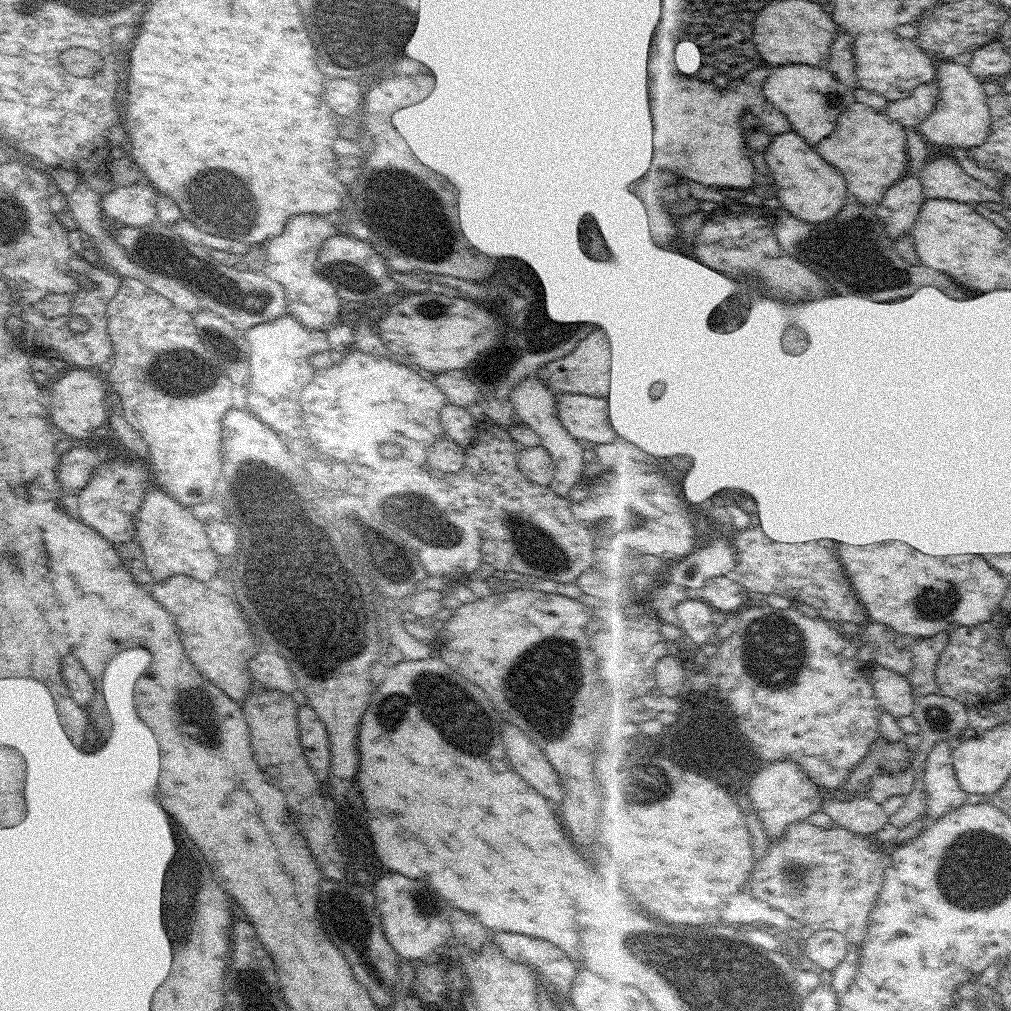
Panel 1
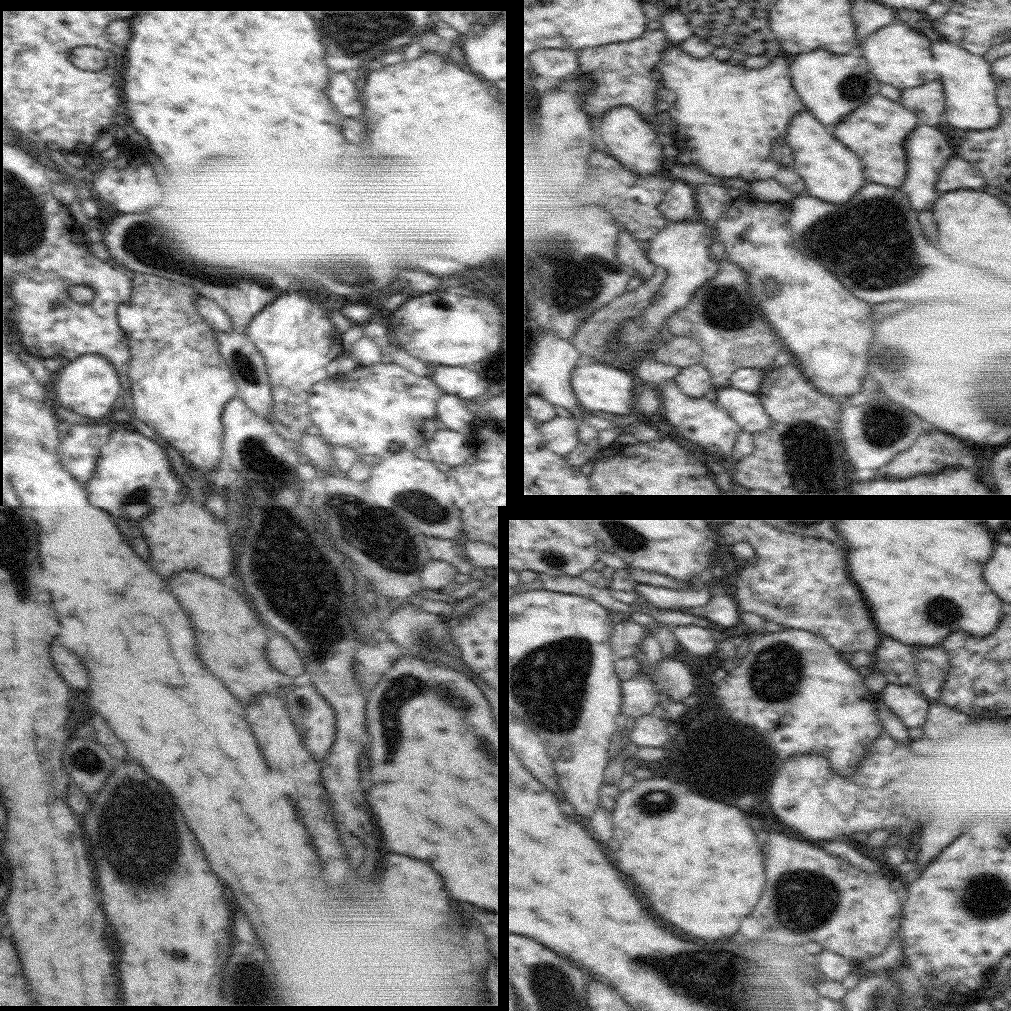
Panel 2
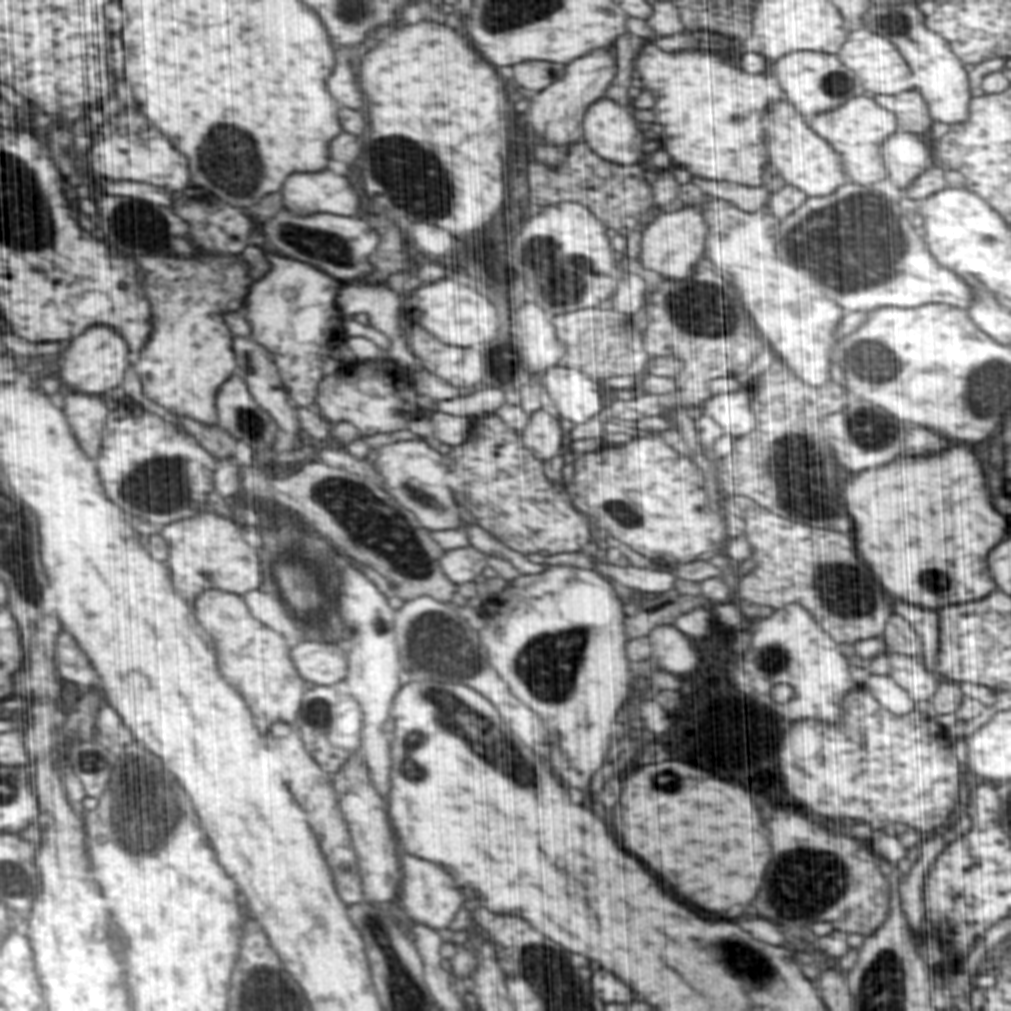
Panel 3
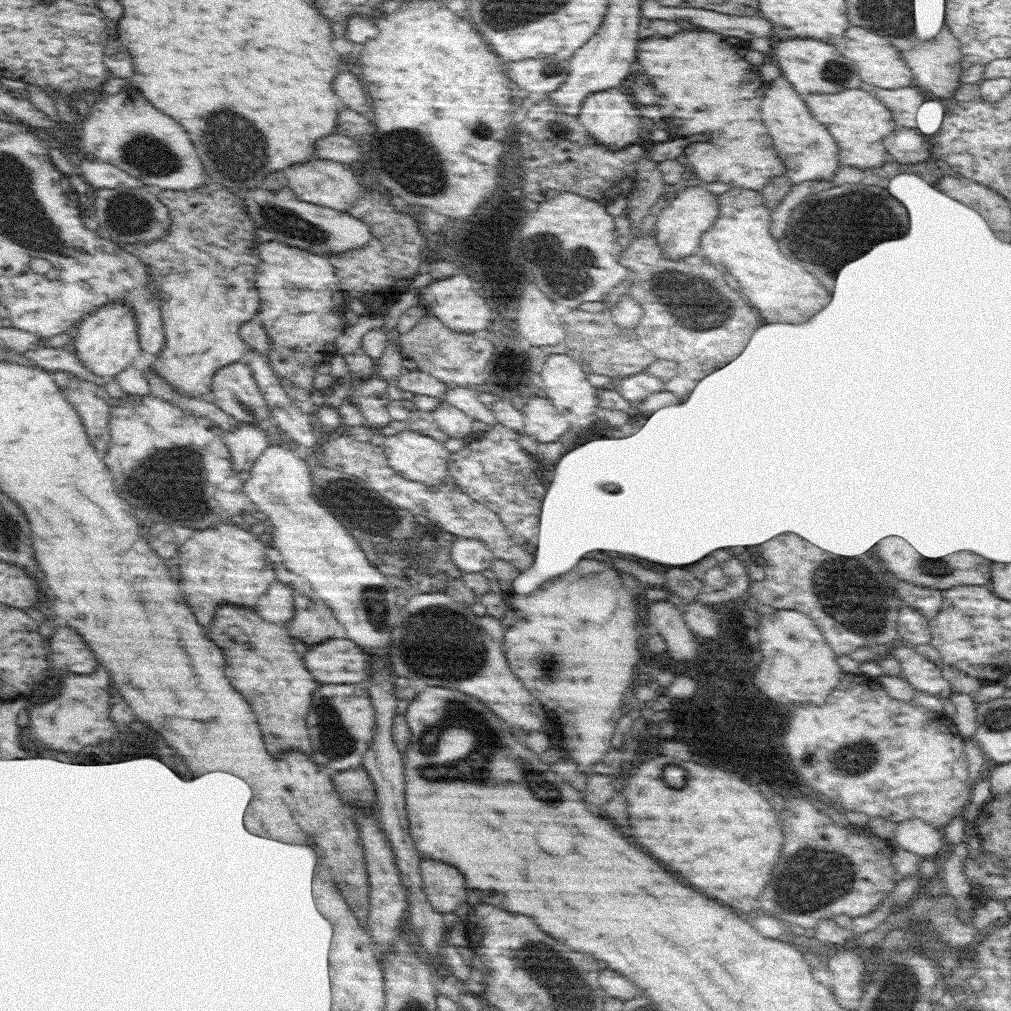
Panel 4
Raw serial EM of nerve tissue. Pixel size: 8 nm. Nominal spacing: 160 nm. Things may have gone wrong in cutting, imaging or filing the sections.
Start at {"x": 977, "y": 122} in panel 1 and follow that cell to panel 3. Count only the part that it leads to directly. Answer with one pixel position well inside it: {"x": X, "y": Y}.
{"x": 941, "y": 77}

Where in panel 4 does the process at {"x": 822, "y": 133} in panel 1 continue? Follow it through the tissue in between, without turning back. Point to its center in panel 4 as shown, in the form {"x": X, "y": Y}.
{"x": 813, "y": 67}

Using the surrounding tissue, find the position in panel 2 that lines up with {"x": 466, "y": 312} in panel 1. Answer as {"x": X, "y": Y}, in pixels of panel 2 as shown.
{"x": 468, "y": 313}

